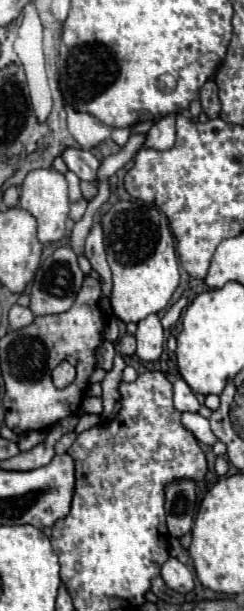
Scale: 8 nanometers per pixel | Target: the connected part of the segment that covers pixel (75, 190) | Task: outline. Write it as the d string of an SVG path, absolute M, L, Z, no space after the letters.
M67 173L65 175L67 181L69 181L69 201L75 203L75 201L81 201L83 199L83 193L81 193L81 185L79 185L79 177L75 173Z

